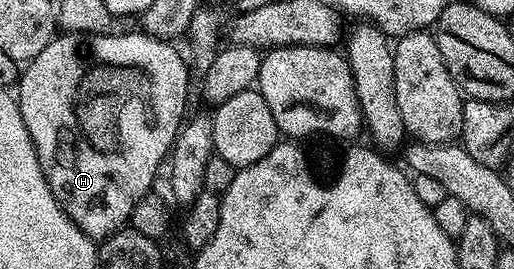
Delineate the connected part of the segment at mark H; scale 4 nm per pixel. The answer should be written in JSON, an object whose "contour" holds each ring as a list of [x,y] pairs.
{"contour":[[[62,33],[59,34],[54,40],[48,45],[44,45],[44,53],[40,53],[36,58],[29,60],[21,68],[20,78],[16,84],[16,98],[18,100],[18,108],[20,109],[20,117],[24,117],[24,125],[28,129],[28,133],[32,137],[34,142],[34,148],[36,149],[36,157],[40,161],[40,169],[44,173],[44,177],[48,181],[48,185],[52,189],[52,193],[56,197],[56,201],[64,209],[66,214],[74,224],[88,236],[88,238],[101,241],[109,237],[110,235],[116,234],[117,231],[123,230],[129,224],[130,214],[132,209],[136,209],[136,201],[140,201],[140,197],[151,194],[152,188],[150,187],[154,183],[154,178],[158,175],[158,166],[165,164],[167,162],[168,156],[171,149],[174,147],[174,142],[178,136],[178,130],[181,129],[184,120],[187,118],[188,110],[186,111],[186,98],[190,95],[190,71],[191,68],[188,66],[186,68],[186,63],[182,60],[182,55],[180,52],[174,48],[175,44],[173,42],[157,39],[154,35],[147,35],[145,33],[131,33],[128,35],[76,35],[73,33]]]}

